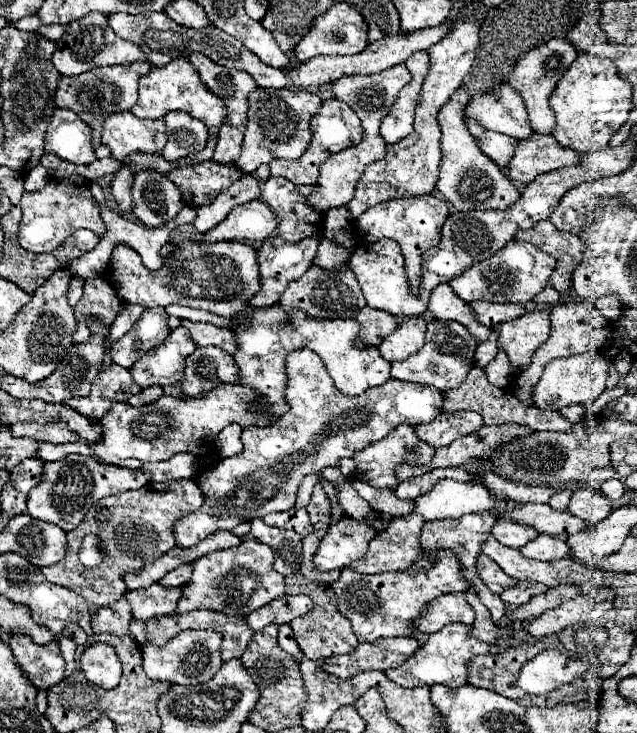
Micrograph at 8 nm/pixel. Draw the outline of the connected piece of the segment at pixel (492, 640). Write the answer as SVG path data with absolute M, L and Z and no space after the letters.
M468 590L466 594L468 594L468 600L472 602L472 608L474 608L474 612L476 612L476 620L474 620L474 624L470 626L472 636L474 636L476 640L488 642L490 646L496 644L496 642L498 642L498 636L502 636L502 632L492 624L490 612L488 612L486 606L478 600L478 596L476 596L472 590Z

